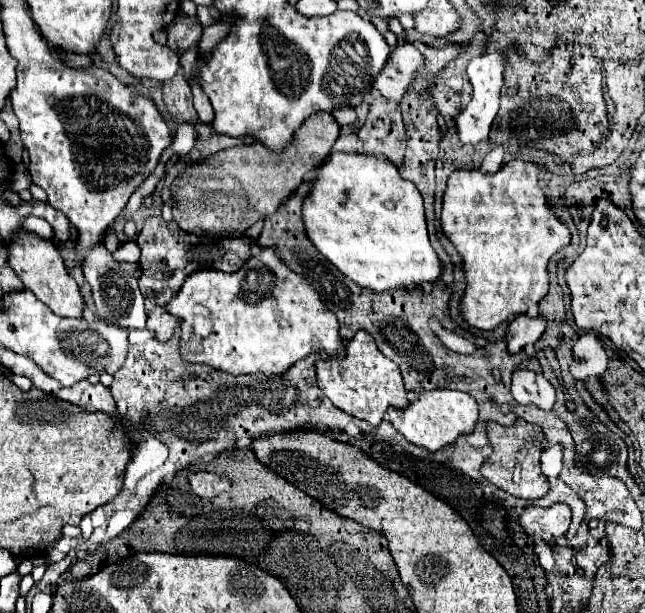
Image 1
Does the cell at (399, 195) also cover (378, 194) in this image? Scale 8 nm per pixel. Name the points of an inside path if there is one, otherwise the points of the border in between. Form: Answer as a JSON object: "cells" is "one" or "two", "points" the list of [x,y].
{"cells":"one","points":[[389,188]]}

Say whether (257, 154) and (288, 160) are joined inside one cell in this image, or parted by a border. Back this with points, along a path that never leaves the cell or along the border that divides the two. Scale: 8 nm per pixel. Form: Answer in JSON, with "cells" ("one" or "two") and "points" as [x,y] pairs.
{"cells":"one","points":[[272,159]]}

